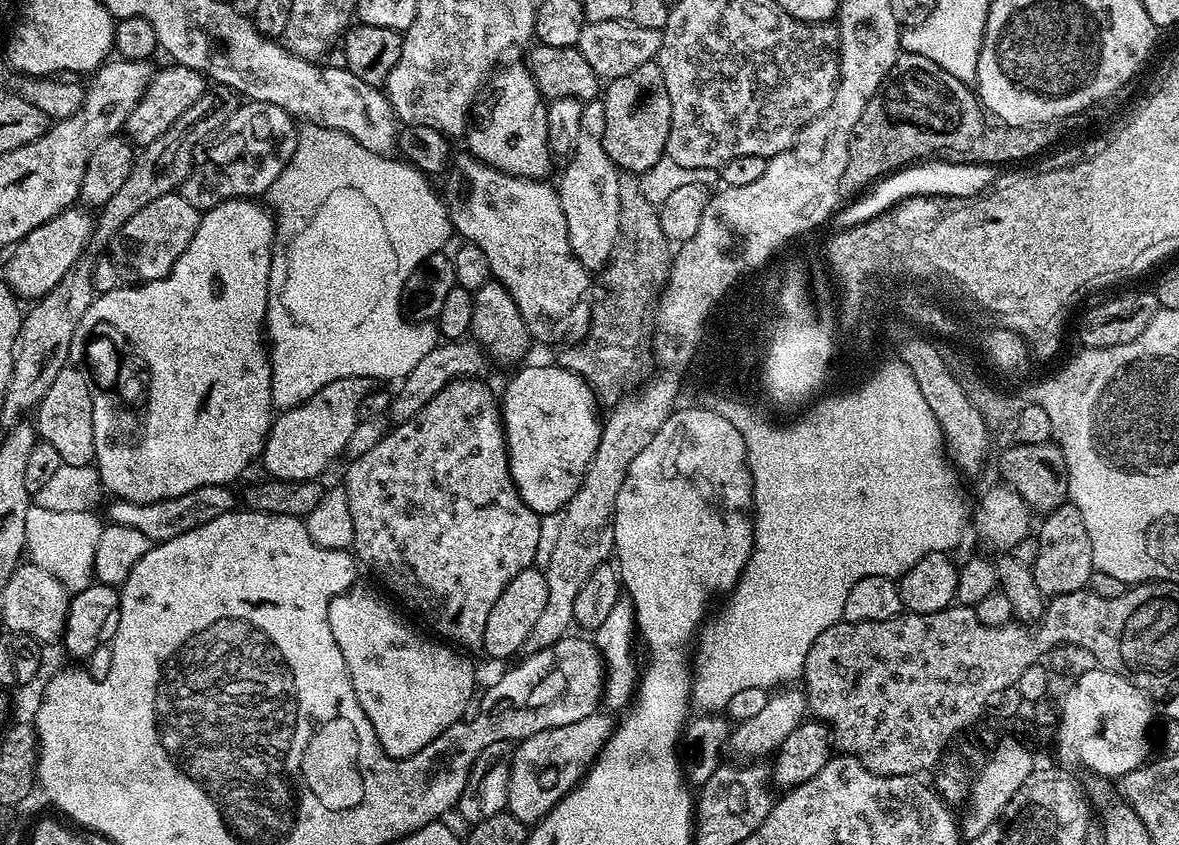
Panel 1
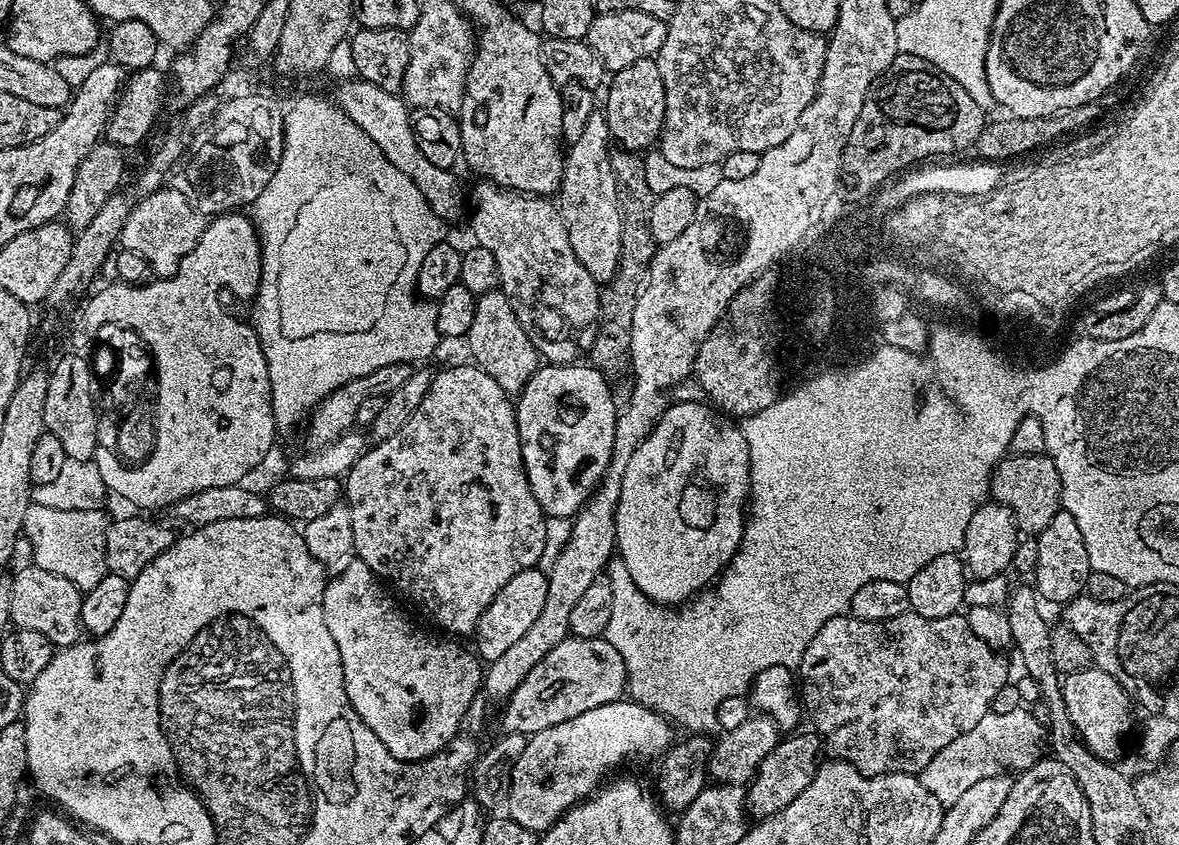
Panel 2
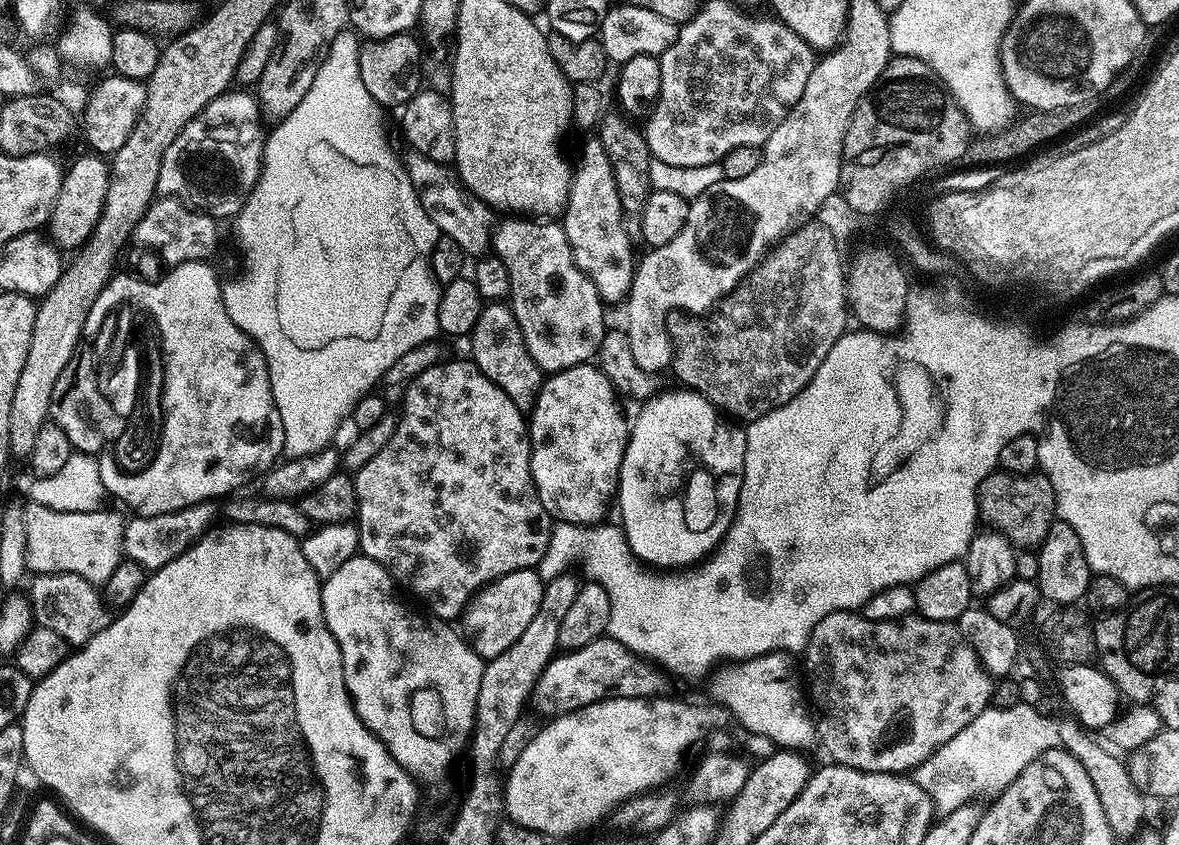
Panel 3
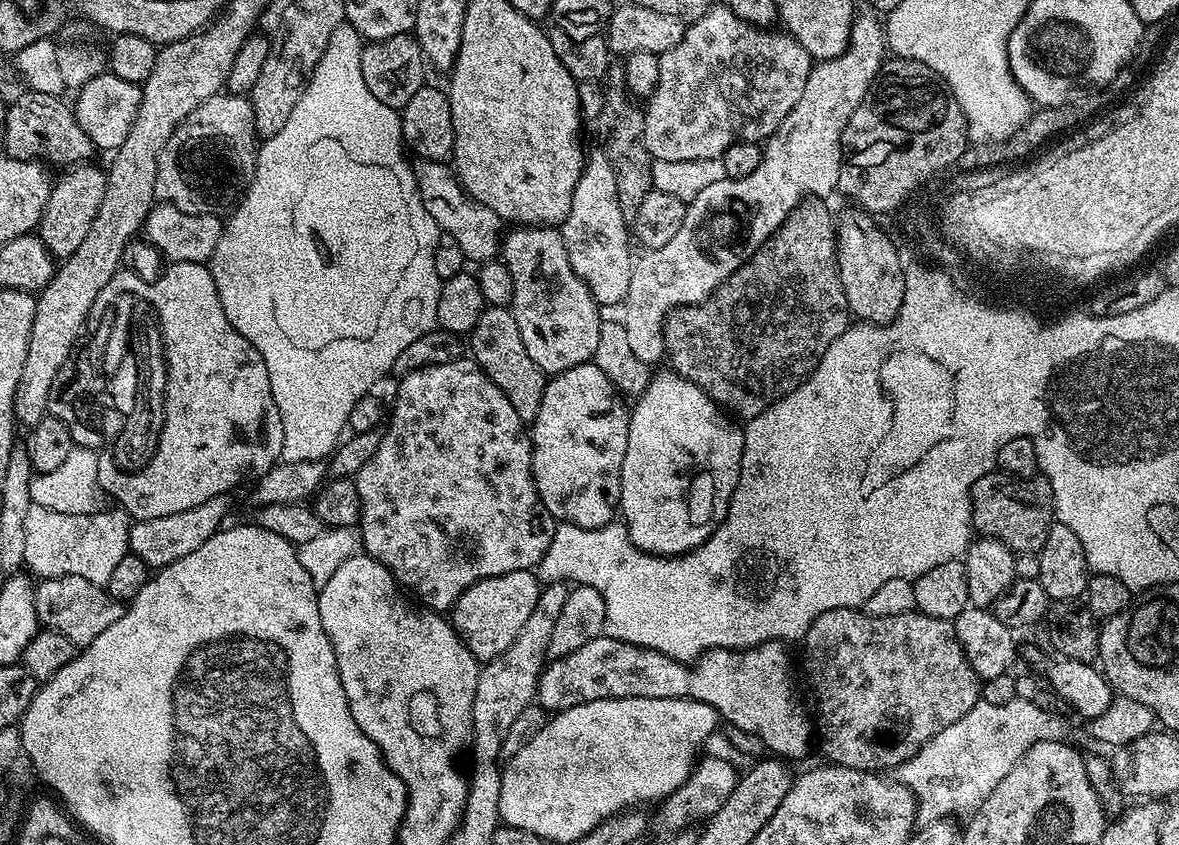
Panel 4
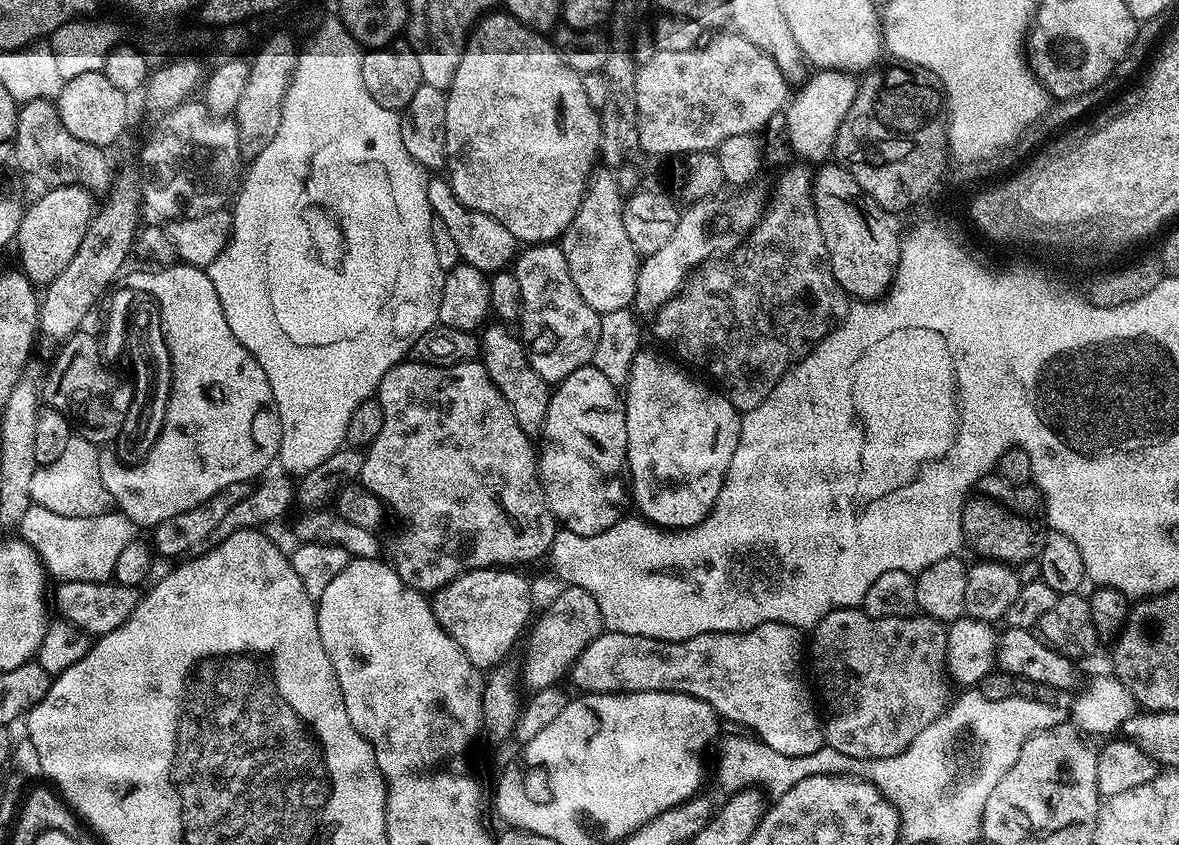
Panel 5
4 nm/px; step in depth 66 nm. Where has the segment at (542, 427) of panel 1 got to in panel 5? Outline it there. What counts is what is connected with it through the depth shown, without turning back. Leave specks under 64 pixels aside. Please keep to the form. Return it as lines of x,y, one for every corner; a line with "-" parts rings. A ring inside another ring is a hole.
585,366
574,370
574,374
552,388
542,433
543,440
544,445
539,445
538,448
538,475
540,485
544,487
549,512
567,531
574,534
589,536
602,534
602,530
610,530
610,526
617,522
618,513
615,502
608,500
608,480
625,471
628,458
626,414
621,389
594,367

